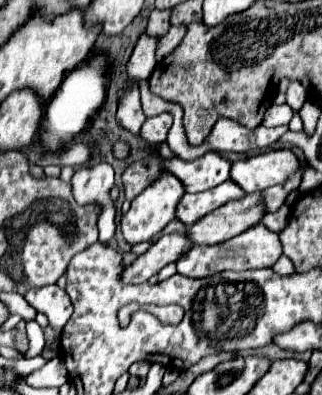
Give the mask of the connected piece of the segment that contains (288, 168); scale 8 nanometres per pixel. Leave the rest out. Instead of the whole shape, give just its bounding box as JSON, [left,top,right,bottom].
[231,149,299,191]

